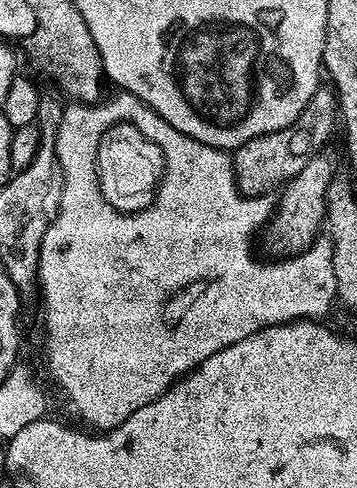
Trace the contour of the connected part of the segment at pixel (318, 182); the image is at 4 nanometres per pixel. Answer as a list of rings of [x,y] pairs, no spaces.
[[[324,151],[317,153],[310,159],[310,163],[306,163],[306,167],[302,167],[302,171],[298,171],[298,175],[294,175],[292,181],[283,186],[273,217],[262,233],[264,249],[268,252],[265,254],[269,258],[294,257],[297,253],[303,253],[321,236],[328,211],[328,188],[332,180],[338,176],[335,159],[327,157],[326,154]]]

